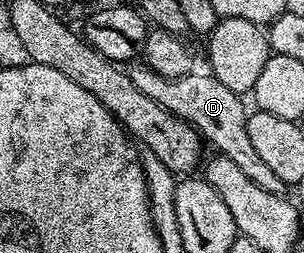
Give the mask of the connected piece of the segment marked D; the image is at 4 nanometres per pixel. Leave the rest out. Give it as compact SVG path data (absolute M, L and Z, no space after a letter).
M142 60L131 61L128 73L132 84L136 84L136 88L144 92L144 96L156 100L156 104L194 127L209 145L211 142L215 146L213 149L217 153L232 160L232 164L236 164L236 168L240 168L240 172L244 172L244 176L248 176L252 184L264 188L264 192L280 195L287 193L288 184L280 180L280 176L276 176L276 172L272 172L272 168L268 168L268 164L264 164L264 160L260 160L256 153L256 147L248 136L248 109L246 110L245 104L242 103L245 101L236 92L232 92L232 88L220 84L220 80L216 80L209 72L191 72L179 78L160 76L152 72L152 68L148 68Z

